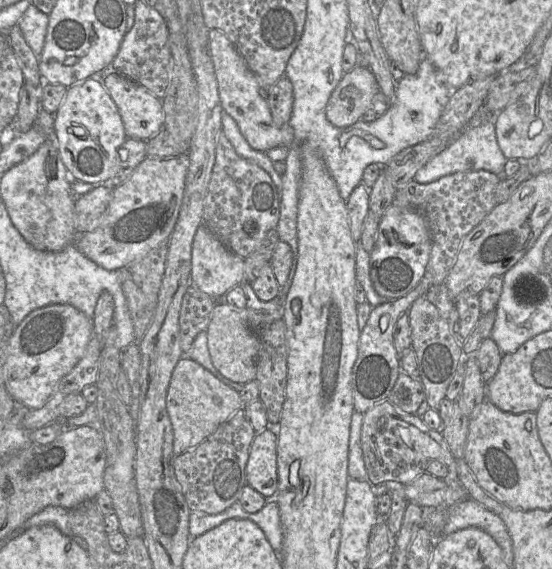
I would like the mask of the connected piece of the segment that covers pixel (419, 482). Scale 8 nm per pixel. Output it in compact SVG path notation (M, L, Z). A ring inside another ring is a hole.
M424 473L414 481L403 486L409 503L420 506L423 510L443 507L447 483L429 473Z

